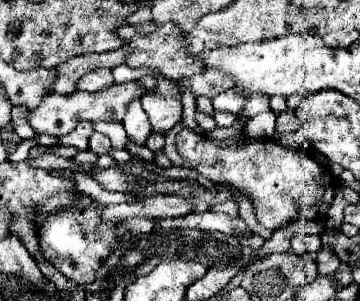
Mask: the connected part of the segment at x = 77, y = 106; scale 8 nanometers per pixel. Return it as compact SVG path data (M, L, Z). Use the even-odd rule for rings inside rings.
M129 81L125 85L115 85L111 89L105 91L97 91L97 93L81 93L75 91L71 95L47 95L41 99L41 103L35 109L29 109L27 113L27 123L41 135L65 135L69 131L75 129L77 121L81 119L89 119L89 121L121 121L125 111L127 111L127 103L135 97L141 97L145 93L145 87L139 87L135 81Z

